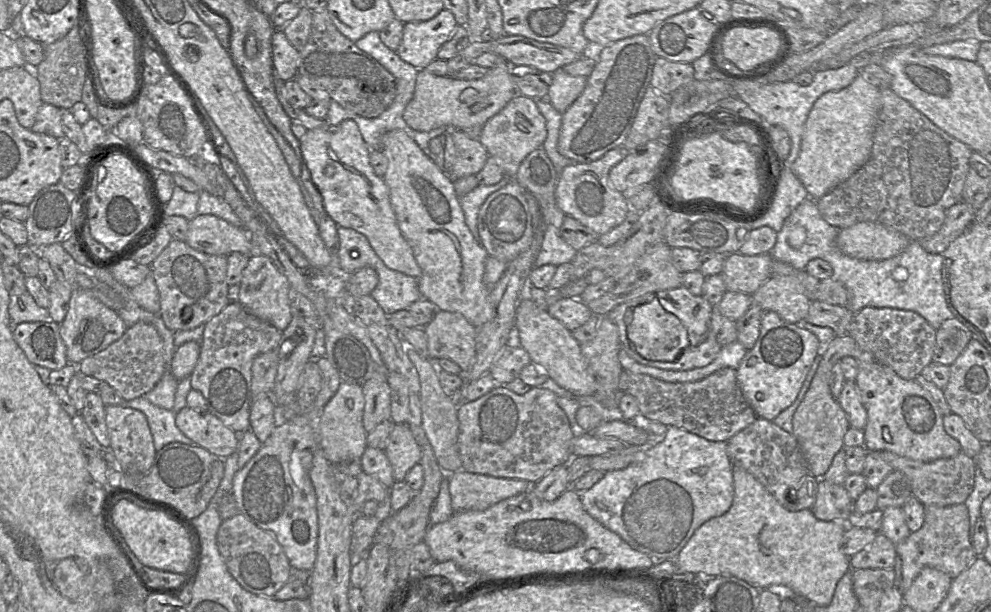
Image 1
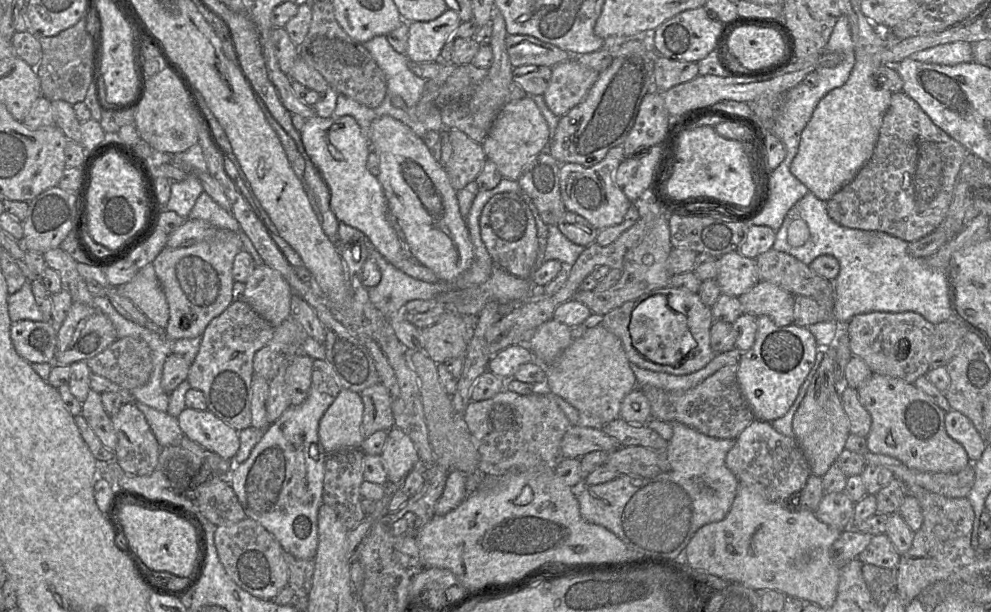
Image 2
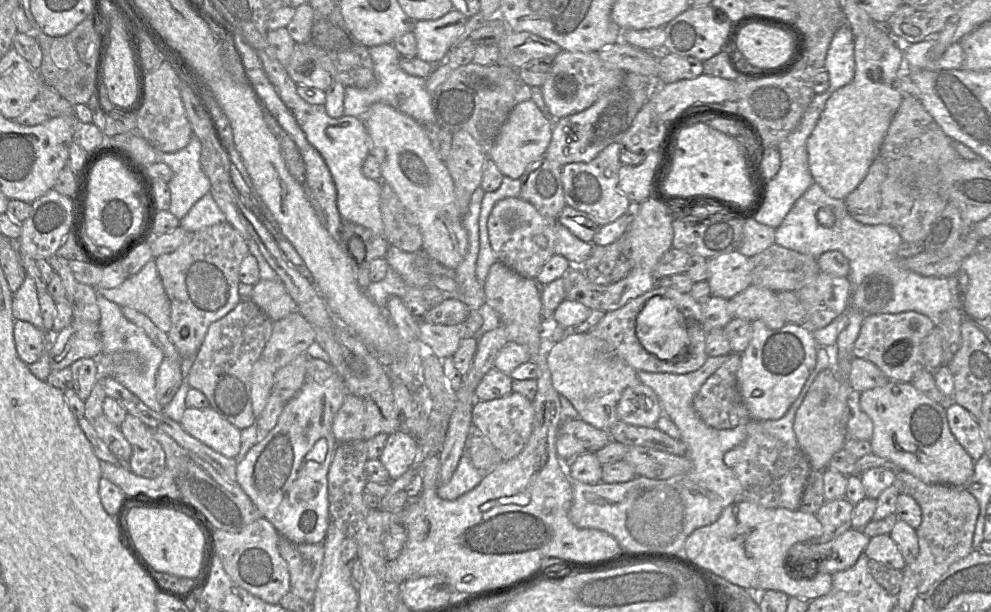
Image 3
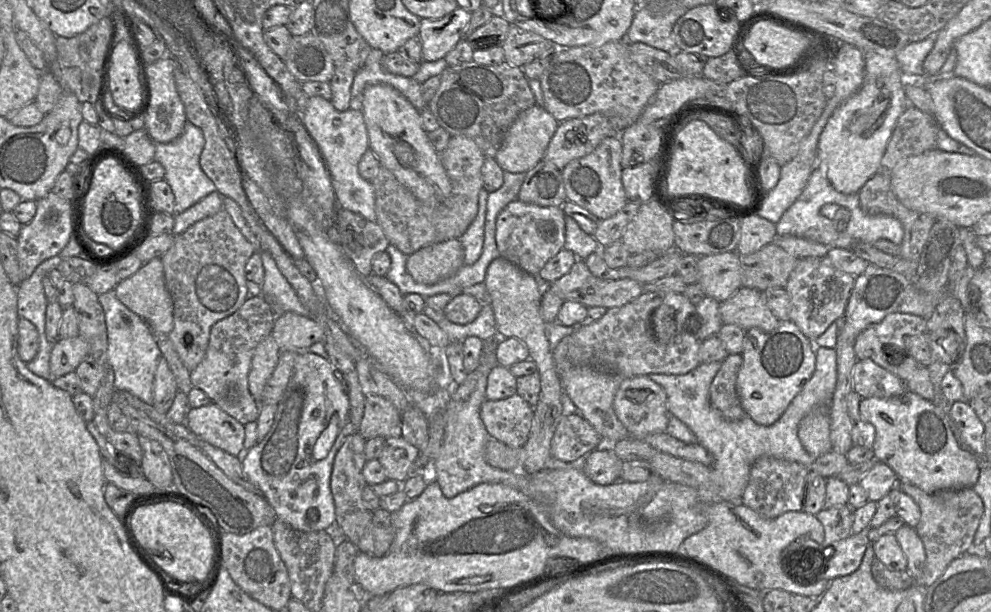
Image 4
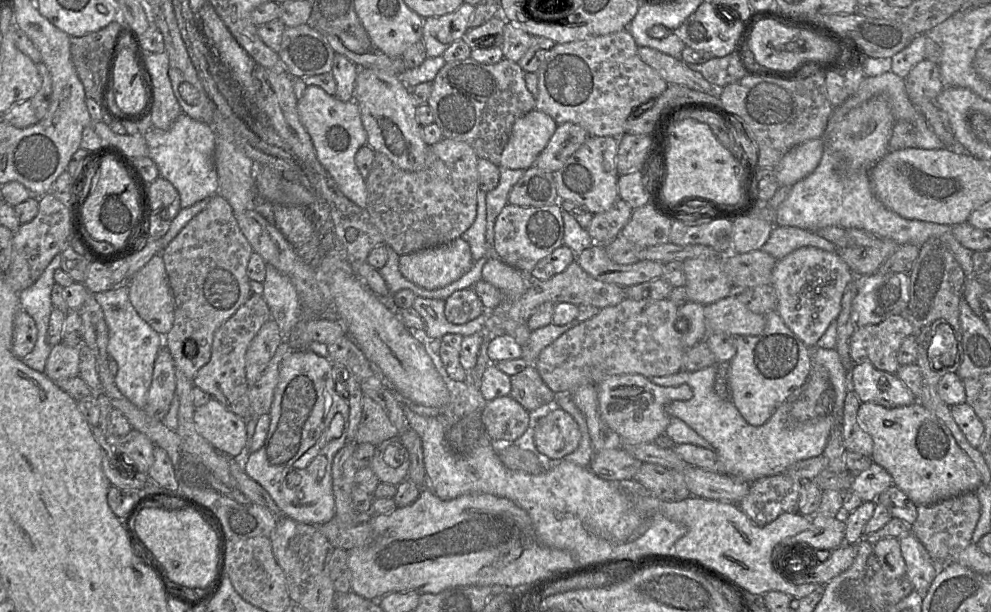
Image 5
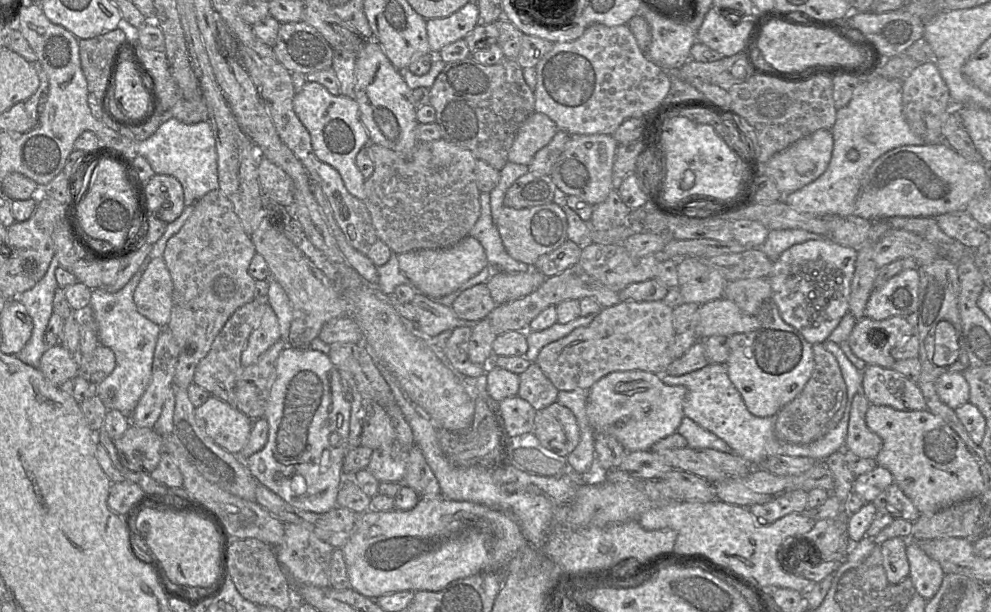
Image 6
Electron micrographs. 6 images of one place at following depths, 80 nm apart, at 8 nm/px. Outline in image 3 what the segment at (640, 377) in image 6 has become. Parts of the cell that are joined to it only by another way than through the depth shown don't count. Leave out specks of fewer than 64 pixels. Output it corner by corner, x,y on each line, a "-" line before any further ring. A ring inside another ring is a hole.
639,381
623,390
616,413
618,420
642,427
655,427
664,414
654,390

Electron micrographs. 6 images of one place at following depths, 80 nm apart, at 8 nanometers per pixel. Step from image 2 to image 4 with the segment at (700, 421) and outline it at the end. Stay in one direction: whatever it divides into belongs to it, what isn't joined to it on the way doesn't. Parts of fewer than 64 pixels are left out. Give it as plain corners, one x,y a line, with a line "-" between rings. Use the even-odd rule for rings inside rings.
741,354
728,355
721,363
709,388
712,408
728,421
741,420
745,415
736,386
737,375
742,366

